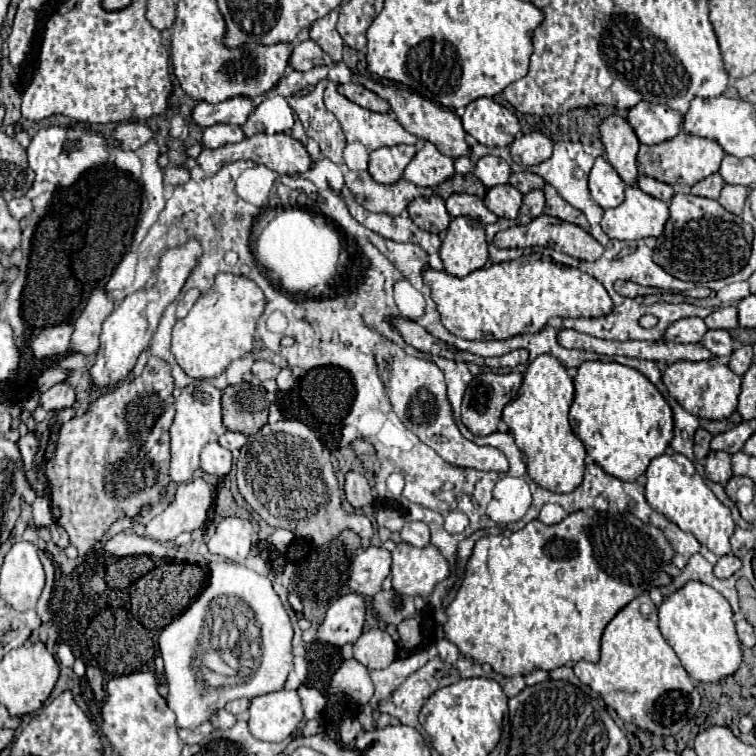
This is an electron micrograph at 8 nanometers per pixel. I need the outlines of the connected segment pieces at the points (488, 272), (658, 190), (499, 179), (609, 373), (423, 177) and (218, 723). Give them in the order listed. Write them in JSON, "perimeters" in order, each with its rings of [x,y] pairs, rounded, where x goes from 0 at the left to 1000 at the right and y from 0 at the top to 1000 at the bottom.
{"perimeters":[[[[714,336],[690,339],[677,347],[667,349],[646,349],[632,360],[624,360],[616,368],[603,368],[590,360],[579,360],[571,354],[563,354],[561,360],[563,376],[571,381],[571,397],[579,405],[579,413],[585,418],[585,429],[606,447],[616,450],[672,450],[685,442],[712,442],[722,434],[725,423],[730,418],[741,421],[794,421],[804,418],[812,410],[810,394],[804,392],[802,381],[775,360],[765,354],[751,354],[743,349],[730,347],[728,341],[720,341]]],[[[847,233],[844,241],[841,241],[841,246],[847,251],[852,251],[854,257],[860,257],[860,259],[865,259],[870,265],[878,265],[878,267],[886,267],[889,259],[894,257],[892,254],[892,246],[886,246],[881,241],[873,241],[868,235],[857,235],[857,233]]],[[[640,206],[627,220],[627,233],[635,235],[643,249],[669,243],[675,238],[675,230],[677,230],[675,220],[664,209],[656,209],[656,206]]],[[[775,479],[759,500],[759,534],[754,563],[770,582],[778,603],[807,630],[839,638],[854,627],[857,614],[876,603],[892,579],[889,540],[865,508],[844,489],[817,479]]],[[[563,188],[561,196],[553,198],[545,214],[537,220],[532,235],[558,249],[577,249],[579,243],[598,235],[601,230],[603,230],[601,212],[579,201],[574,190]]],[[[288,939],[288,942],[283,942],[280,950],[278,950],[278,958],[280,958],[283,963],[307,963],[310,955],[312,955],[312,950],[310,950],[304,942],[299,942],[299,939]]]]}

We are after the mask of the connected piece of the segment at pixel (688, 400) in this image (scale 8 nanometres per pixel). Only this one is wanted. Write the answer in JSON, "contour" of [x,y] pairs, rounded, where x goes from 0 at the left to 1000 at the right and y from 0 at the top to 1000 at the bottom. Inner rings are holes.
{"contour":[[[931,476],[931,479],[894,479],[886,481],[884,489],[876,495],[876,503],[894,532],[910,542],[913,548],[929,556],[960,556],[974,545],[976,524],[981,513],[981,500],[974,497],[960,481],[950,476]]]}

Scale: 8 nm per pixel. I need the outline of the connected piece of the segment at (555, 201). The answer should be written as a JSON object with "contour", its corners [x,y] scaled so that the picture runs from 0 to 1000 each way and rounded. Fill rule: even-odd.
{"contour":[[[722,243],[722,249],[720,249],[720,259],[722,259],[722,283],[725,286],[733,286],[746,294],[770,299],[772,304],[780,304],[775,286],[770,286],[770,280],[765,280],[759,272],[754,272],[728,243]]]}

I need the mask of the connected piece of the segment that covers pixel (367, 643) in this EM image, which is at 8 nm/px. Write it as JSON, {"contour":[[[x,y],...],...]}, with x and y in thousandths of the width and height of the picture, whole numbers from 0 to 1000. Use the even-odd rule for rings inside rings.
{"contour":[[[492,831],[471,847],[468,870],[487,886],[513,884],[524,873],[524,852],[511,833]]]}

